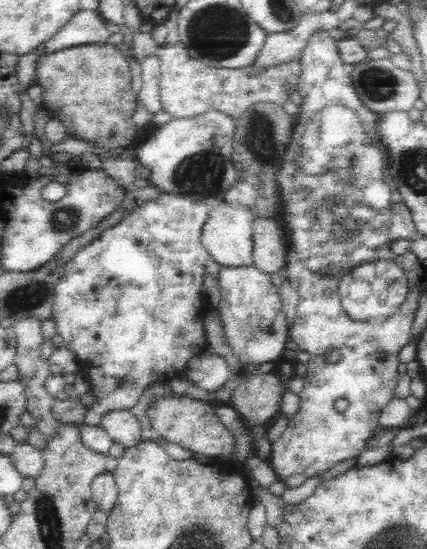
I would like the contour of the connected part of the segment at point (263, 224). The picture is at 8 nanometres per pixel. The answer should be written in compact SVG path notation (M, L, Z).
M257 216L254 220L253 228L252 264L255 265L260 272L263 272L269 276L274 273L279 274L279 270L285 267L286 252L290 248L286 235L284 234L284 230L280 227L280 223L277 218L268 219L259 216Z

